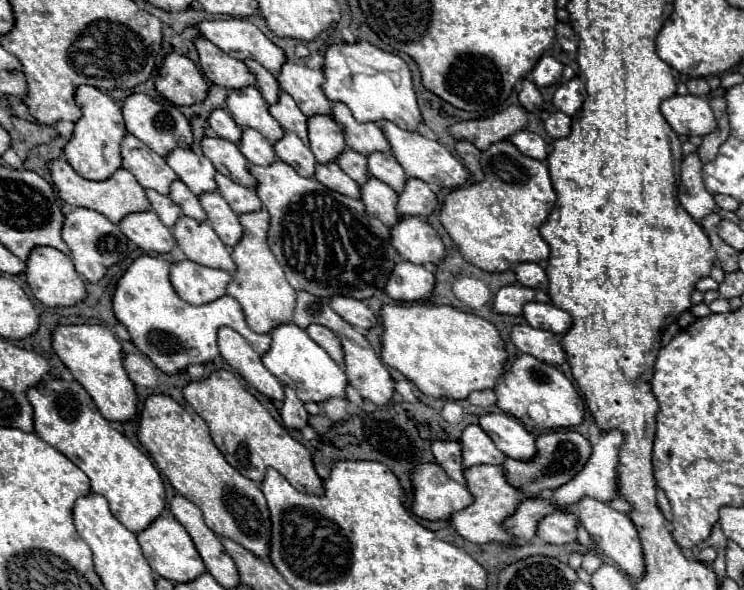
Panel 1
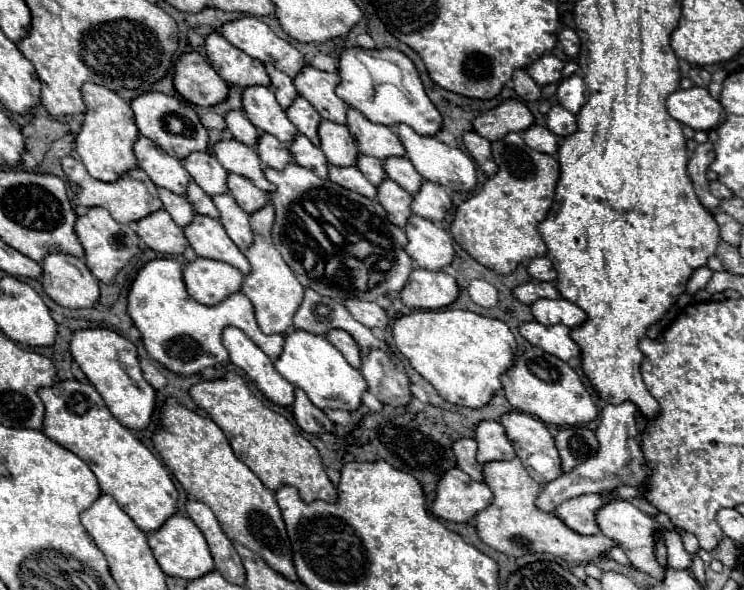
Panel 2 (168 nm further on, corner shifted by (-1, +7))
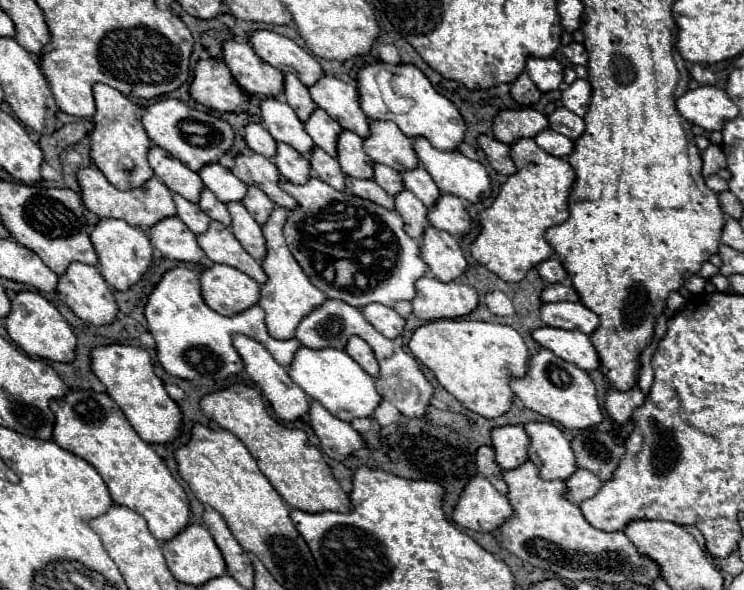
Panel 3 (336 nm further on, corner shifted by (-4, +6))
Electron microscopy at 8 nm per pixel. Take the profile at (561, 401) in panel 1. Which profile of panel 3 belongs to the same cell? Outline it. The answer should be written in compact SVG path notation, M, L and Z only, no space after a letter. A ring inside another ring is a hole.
M540 349L530 359L526 377L512 379L512 391L528 409L560 423L566 429L588 429L604 419L590 375L584 369L556 357L548 349Z

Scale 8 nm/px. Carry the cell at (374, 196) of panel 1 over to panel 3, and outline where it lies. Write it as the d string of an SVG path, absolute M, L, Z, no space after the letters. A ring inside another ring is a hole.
M404 189L400 195L394 197L396 211L404 219L404 229L412 239L420 239L424 235L424 229L428 225L428 207L408 189Z

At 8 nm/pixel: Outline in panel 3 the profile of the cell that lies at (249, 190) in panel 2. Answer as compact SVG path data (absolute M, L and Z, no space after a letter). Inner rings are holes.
M248 187L248 195L244 197L242 205L250 211L250 215L252 215L260 225L264 225L264 223L268 221L272 209L276 207L276 205L266 197L266 193L260 191L258 187Z

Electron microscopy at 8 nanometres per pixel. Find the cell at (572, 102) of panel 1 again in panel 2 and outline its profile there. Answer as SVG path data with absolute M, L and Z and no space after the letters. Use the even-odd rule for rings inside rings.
M573 74L569 78L563 78L557 88L557 100L563 108L577 114L581 106L587 102L587 86L581 76Z

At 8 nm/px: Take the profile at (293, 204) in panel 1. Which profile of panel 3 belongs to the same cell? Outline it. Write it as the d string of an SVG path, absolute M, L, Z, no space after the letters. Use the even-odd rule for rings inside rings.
M310 177L304 185L282 181L280 187L290 193L300 207L294 209L284 225L284 237L290 253L300 263L312 285L324 291L330 299L344 301L352 307L366 307L368 303L382 303L394 307L398 301L412 301L416 295L416 279L428 273L428 265L420 257L420 245L404 231L404 221L396 211L388 211L372 201L352 195L352 209L348 209L348 193L332 189L318 177Z

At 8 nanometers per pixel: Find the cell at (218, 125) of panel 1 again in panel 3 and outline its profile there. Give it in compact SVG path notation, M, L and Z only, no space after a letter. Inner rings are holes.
M248 123L244 129L244 139L248 143L248 147L268 159L272 159L276 155L276 141L274 137L268 133L268 129L260 123Z

